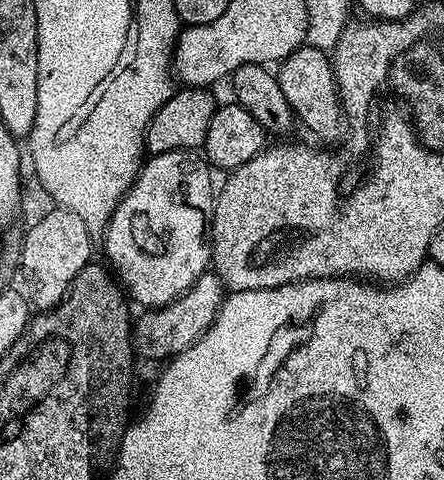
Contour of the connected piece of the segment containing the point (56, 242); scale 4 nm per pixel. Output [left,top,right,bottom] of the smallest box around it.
[19,207,92,310]

